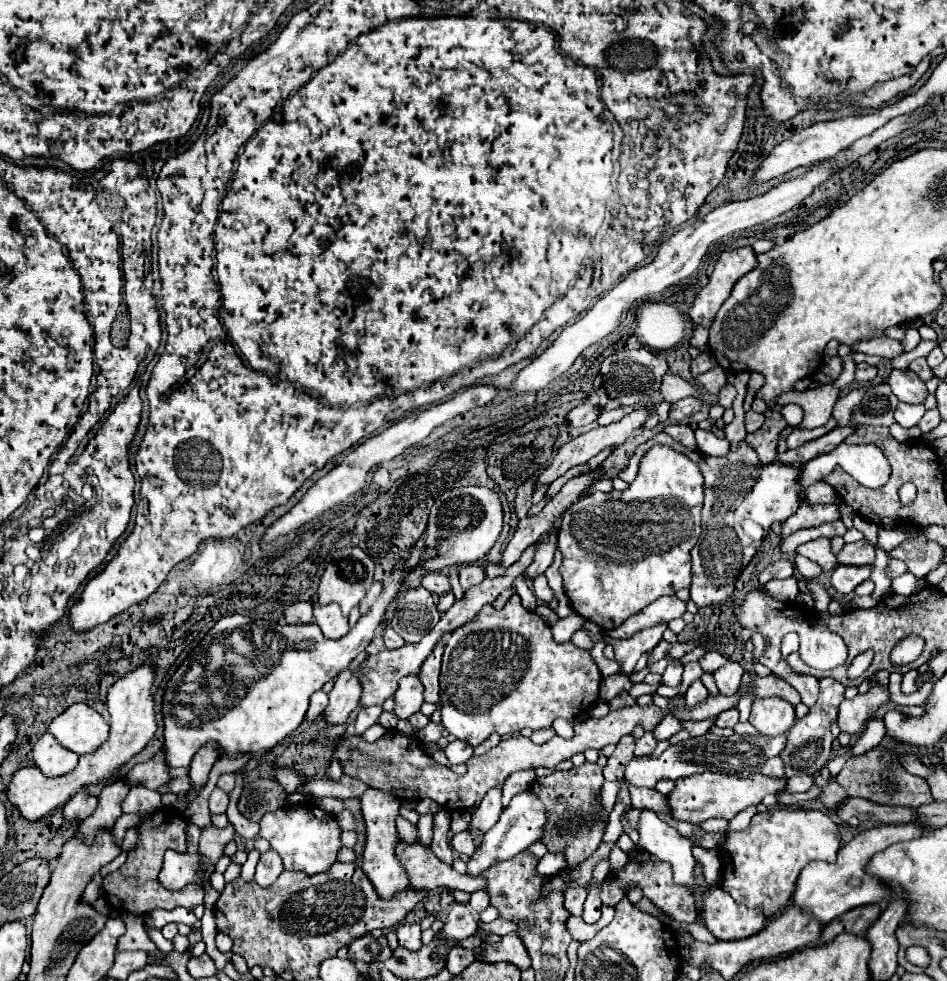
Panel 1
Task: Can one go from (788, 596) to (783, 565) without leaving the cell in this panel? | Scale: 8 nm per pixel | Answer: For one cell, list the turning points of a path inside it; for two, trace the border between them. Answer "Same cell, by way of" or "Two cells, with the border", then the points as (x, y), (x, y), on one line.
Two cells, with the border (760, 586), (764, 585), (766, 582), (769, 582), (770, 580), (786, 579), (796, 574)

